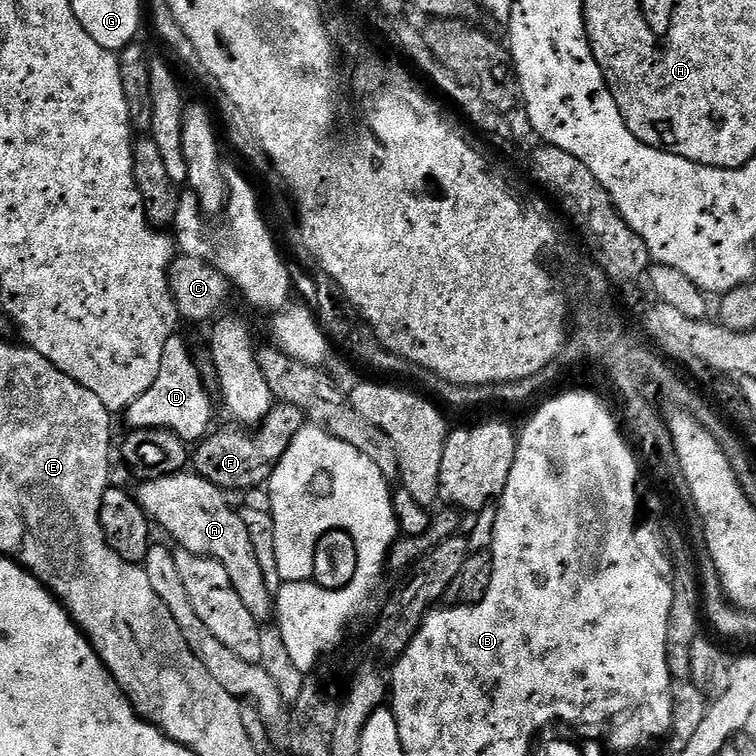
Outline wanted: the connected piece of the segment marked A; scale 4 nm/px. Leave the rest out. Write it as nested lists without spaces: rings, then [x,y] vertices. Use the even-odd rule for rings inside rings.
[[[185,470],[176,472],[166,478],[157,480],[146,480],[139,485],[140,489],[135,489],[136,501],[144,507],[144,513],[148,515],[149,521],[161,524],[174,539],[180,543],[179,547],[185,552],[192,552],[195,556],[209,556],[226,569],[226,574],[230,574],[230,582],[234,590],[238,590],[238,598],[246,605],[246,610],[254,614],[254,618],[261,622],[268,622],[274,616],[274,592],[268,589],[268,580],[264,577],[264,568],[260,565],[260,556],[256,553],[256,544],[252,541],[252,532],[248,529],[248,524],[232,509],[232,504],[224,489],[214,486],[206,478],[197,476],[195,471]]]

